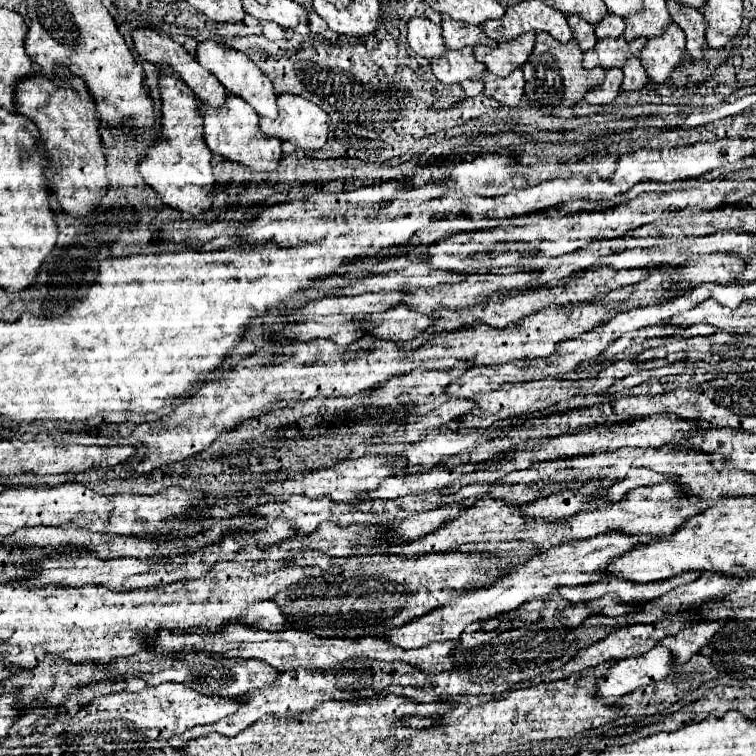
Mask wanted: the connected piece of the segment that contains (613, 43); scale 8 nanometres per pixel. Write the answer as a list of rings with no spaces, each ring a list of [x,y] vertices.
[[[600,39],[598,45],[594,47],[594,51],[598,53],[600,59],[600,67],[604,69],[612,69],[612,67],[624,67],[626,59],[630,57],[640,57],[640,51],[644,49],[646,39],[636,39],[632,43],[624,41],[624,39]]]

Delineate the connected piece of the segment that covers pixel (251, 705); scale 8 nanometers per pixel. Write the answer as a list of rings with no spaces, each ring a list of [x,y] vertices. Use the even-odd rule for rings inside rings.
[[[286,671],[286,673],[280,675],[276,687],[270,687],[270,689],[264,689],[264,691],[256,691],[256,693],[252,693],[252,695],[242,695],[240,699],[242,699],[244,707],[242,707],[240,711],[236,711],[234,715],[228,715],[228,717],[224,717],[222,721],[218,721],[218,723],[214,723],[214,725],[200,725],[181,735],[174,735],[169,743],[172,747],[179,748],[190,740],[213,732],[222,733],[222,735],[238,735],[242,729],[246,729],[248,725],[252,725],[252,723],[254,723],[256,719],[260,719],[262,715],[276,715],[276,717],[282,717],[282,715],[290,715],[290,713],[311,711],[324,701],[318,701],[318,695],[320,695],[320,693],[314,693],[314,695],[310,695],[310,693],[312,693],[310,687],[304,689],[304,687],[294,685],[294,681],[292,681],[292,671]]]

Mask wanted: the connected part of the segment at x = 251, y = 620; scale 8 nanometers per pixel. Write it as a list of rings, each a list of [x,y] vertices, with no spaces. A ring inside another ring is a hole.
[[[264,601],[256,607],[250,607],[248,611],[244,611],[244,615],[240,615],[240,623],[266,631],[282,631],[284,627],[288,627],[286,617],[276,601]]]

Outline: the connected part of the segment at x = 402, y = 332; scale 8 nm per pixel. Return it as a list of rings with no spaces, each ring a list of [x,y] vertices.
[[[404,303],[396,305],[394,309],[386,313],[374,313],[374,315],[366,315],[360,319],[364,321],[362,325],[374,337],[394,339],[394,341],[410,341],[422,331],[426,331],[436,321],[432,315],[418,313]]]

